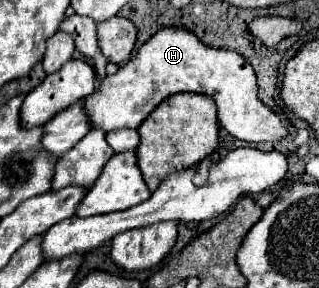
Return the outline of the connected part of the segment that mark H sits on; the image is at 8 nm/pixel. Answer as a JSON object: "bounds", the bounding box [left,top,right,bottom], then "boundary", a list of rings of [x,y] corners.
{"bounds":[85,27,287,143],"boundary":[[[165,27],[157,31],[115,75],[107,75],[85,99],[85,113],[91,129],[105,133],[115,129],[137,129],[141,121],[173,93],[203,93],[217,101],[217,117],[233,137],[261,143],[287,137],[281,119],[257,97],[253,67],[231,49],[213,49],[203,45],[191,31]]]}

